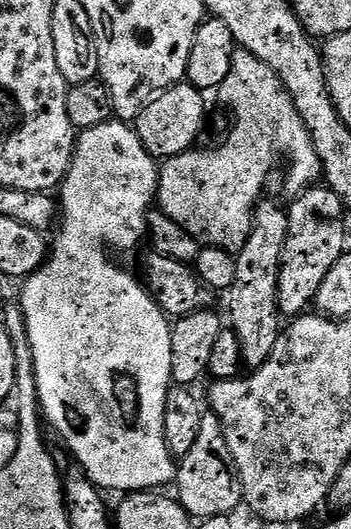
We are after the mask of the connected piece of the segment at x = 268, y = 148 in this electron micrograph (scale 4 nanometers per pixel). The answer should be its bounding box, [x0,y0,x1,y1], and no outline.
[156,48,322,251]

